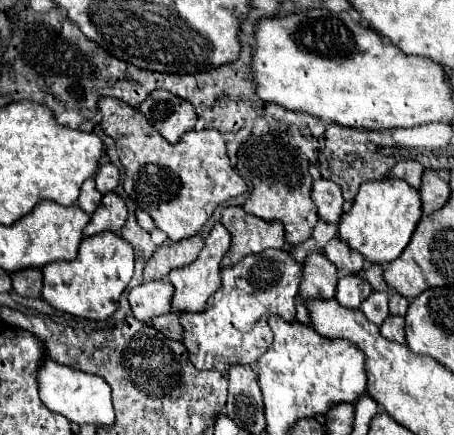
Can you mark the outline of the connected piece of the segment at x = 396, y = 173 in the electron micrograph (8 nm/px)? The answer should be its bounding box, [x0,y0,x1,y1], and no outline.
[389,159,423,187]

